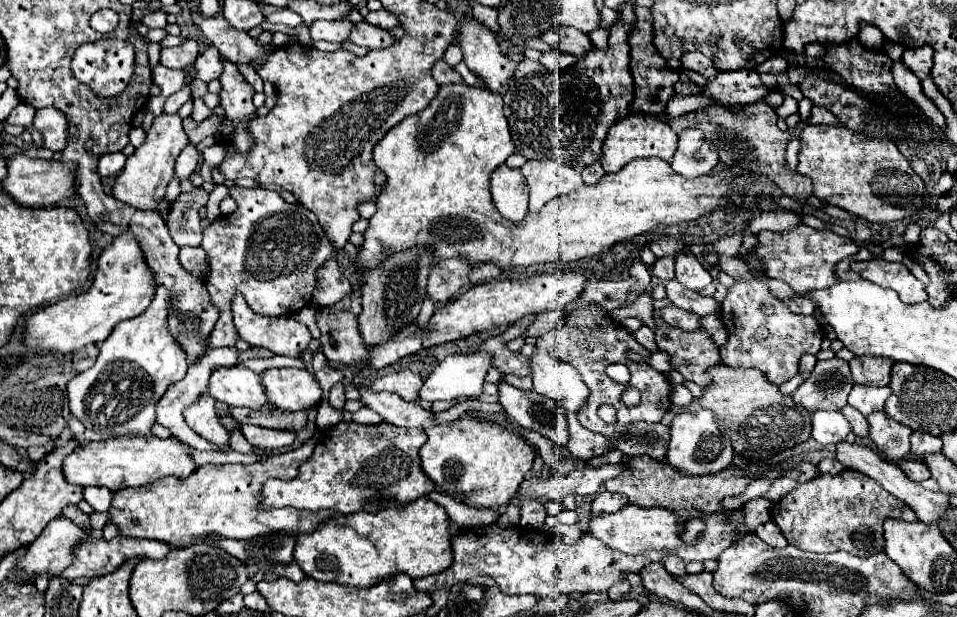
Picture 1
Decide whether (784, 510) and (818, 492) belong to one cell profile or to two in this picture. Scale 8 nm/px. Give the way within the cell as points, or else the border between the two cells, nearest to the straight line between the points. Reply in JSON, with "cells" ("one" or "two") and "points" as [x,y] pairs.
{"cells":"one","points":[[783,508],[793,507]]}

